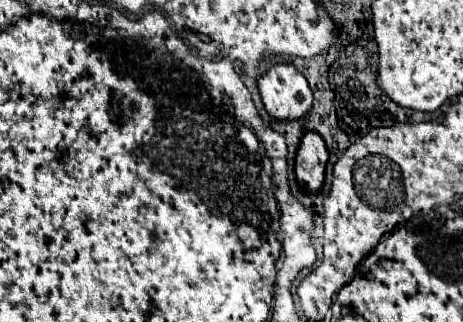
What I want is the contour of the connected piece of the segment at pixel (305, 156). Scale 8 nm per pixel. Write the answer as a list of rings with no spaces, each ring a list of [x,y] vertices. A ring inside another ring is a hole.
[[[315,131],[303,133],[295,157],[295,175],[303,191],[317,193],[321,189],[327,157],[329,153],[323,137]]]

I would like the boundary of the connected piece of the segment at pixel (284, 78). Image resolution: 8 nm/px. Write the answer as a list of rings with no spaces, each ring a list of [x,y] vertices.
[[[291,63],[273,65],[265,71],[257,81],[257,89],[269,115],[277,119],[299,119],[313,105],[307,79]]]

